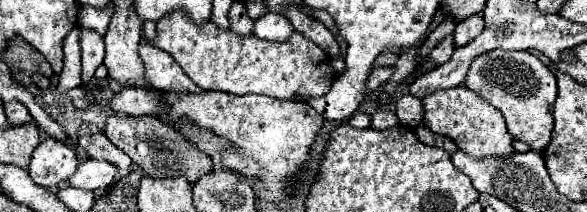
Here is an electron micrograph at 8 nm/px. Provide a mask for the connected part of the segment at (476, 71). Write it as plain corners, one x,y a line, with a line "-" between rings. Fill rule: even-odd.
490,51
474,59
464,85
502,111
510,135
518,141
528,143
534,151
544,151
548,147
554,129
552,111
558,87
554,73
536,55
530,51

